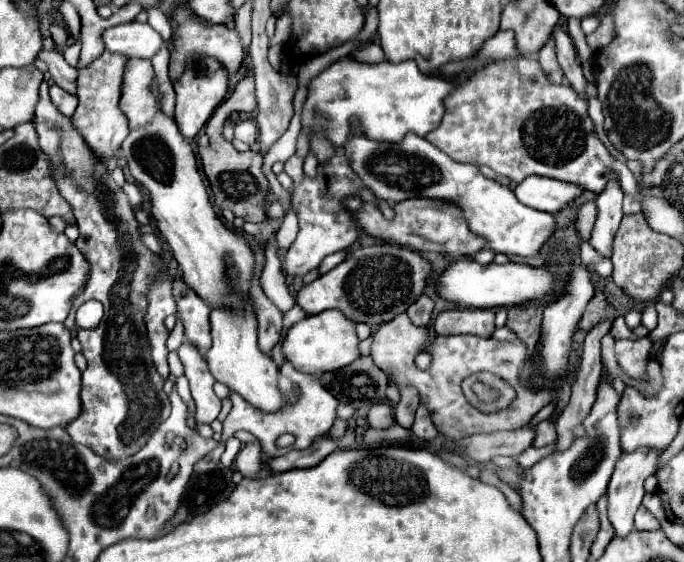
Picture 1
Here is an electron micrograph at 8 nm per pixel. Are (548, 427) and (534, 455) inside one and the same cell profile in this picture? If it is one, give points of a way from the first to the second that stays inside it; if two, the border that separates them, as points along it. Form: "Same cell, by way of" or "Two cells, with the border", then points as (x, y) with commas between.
Two cells, with the border (533, 446), (536, 448), (543, 448), (555, 444)

